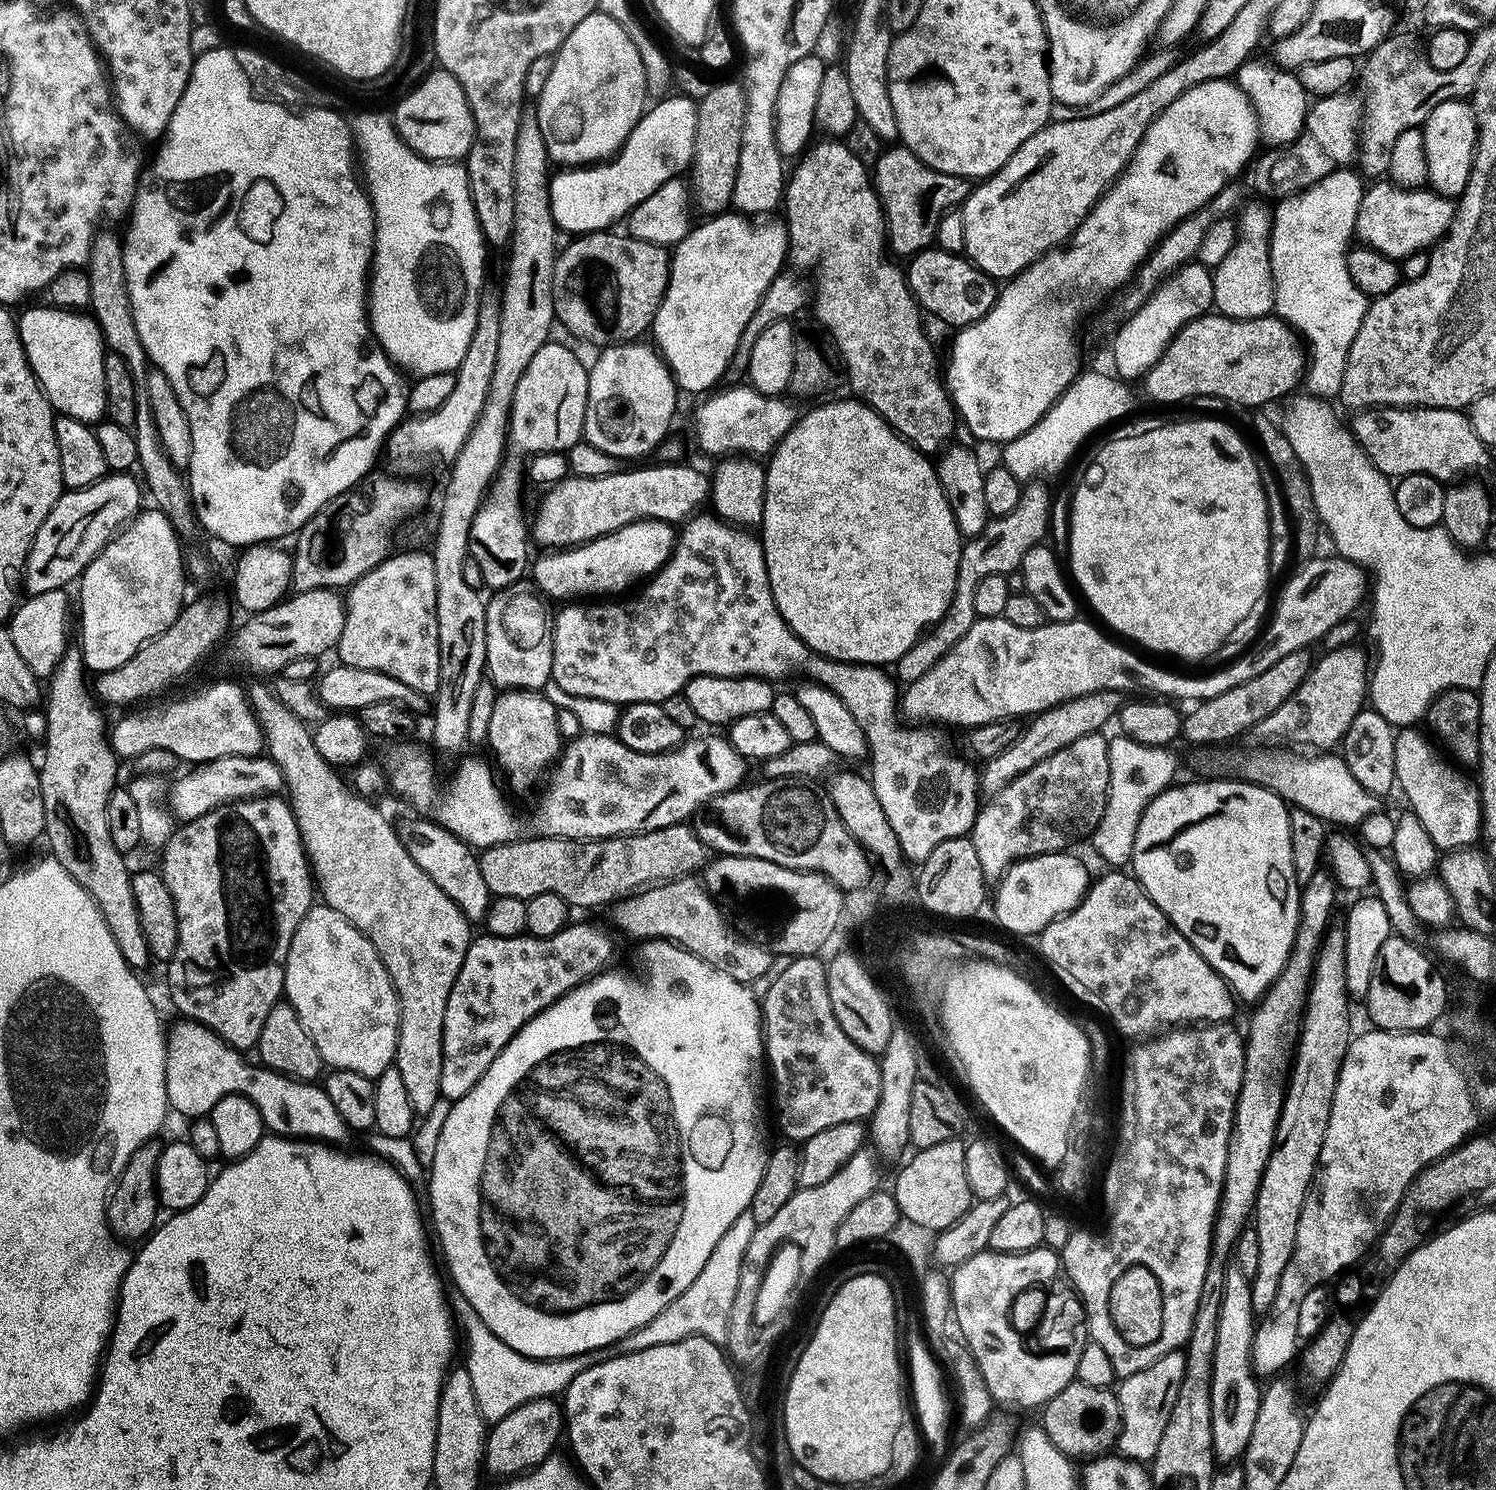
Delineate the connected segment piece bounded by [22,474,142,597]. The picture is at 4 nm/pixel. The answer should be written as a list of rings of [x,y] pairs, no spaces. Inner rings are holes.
[[[109,474],[104,479],[77,492],[65,491],[54,506],[50,518],[38,530],[38,538],[28,555],[22,584],[29,597],[64,592],[75,585],[84,571],[100,557],[100,551],[112,543],[137,516],[141,515],[141,481],[132,474]]]

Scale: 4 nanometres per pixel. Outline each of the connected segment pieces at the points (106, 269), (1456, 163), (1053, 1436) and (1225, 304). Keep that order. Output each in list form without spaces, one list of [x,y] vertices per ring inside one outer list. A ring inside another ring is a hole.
[[[98,234],[92,243],[91,258],[88,263],[91,278],[91,309],[100,330],[104,335],[105,345],[123,358],[137,382],[148,379],[150,364],[138,336],[137,324],[134,322],[133,306],[130,302],[128,279],[126,278],[124,251],[121,237]]]
[[[1467,99],[1440,104],[1423,127],[1428,138],[1428,184],[1431,191],[1449,198],[1463,196],[1472,177],[1476,161],[1476,145],[1480,143],[1480,126],[1476,112]]]
[[[1074,1382],[1042,1409],[1044,1432],[1063,1456],[1076,1462],[1091,1462],[1107,1456],[1120,1443],[1120,1429],[1124,1426],[1124,1409],[1119,1395],[1106,1388],[1095,1388]]]
[[[1250,204],[1243,209],[1244,217],[1240,220],[1240,241],[1229,250],[1220,269],[1217,267],[1214,272],[1215,311],[1235,320],[1257,320],[1273,315],[1275,306],[1275,278],[1272,277],[1270,246],[1273,213],[1260,204]]]

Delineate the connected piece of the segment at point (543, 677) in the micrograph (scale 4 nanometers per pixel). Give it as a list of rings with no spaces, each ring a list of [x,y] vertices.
[[[517,586],[502,588],[495,593],[496,597],[488,600],[486,614],[486,650],[488,651],[487,679],[492,680],[497,689],[519,690],[521,692],[539,692],[552,682],[554,658],[552,650],[553,617],[548,617],[549,605],[543,595],[537,594],[531,587]]]

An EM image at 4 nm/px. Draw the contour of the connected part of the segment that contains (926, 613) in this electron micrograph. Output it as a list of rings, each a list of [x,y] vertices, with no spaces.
[[[851,398],[852,400],[836,400],[833,404],[824,404],[821,408],[816,408],[813,412],[808,412],[797,419],[796,424],[790,430],[790,434],[782,443],[776,447],[776,451],[772,453],[766,464],[768,477],[766,478],[766,506],[764,507],[764,523],[762,525],[762,543],[764,546],[764,557],[766,558],[766,566],[770,574],[770,586],[774,590],[774,598],[778,610],[782,614],[782,618],[789,626],[792,627],[792,633],[805,644],[807,648],[811,648],[813,652],[817,652],[819,656],[824,656],[828,660],[841,660],[844,664],[871,664],[873,666],[895,666],[909,652],[912,647],[918,643],[920,637],[929,631],[940,619],[946,614],[946,610],[952,601],[952,595],[957,588],[958,566],[961,564],[961,550],[964,545],[964,537],[957,528],[956,519],[953,511],[950,510],[949,500],[945,496],[945,490],[941,486],[940,476],[936,472],[935,465],[929,457],[917,451],[907,440],[896,434],[896,431],[888,425],[871,404],[860,398]]]

